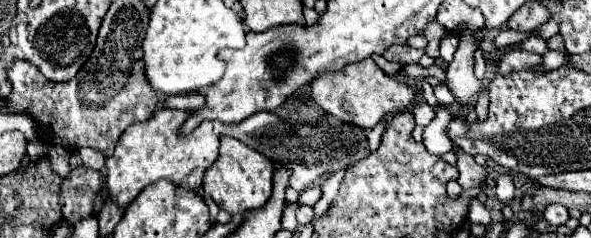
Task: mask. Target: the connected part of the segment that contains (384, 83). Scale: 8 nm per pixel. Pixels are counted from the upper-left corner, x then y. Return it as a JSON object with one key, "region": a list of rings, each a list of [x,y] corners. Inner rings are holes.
{"region":[[[372,58],[348,64],[344,70],[318,76],[312,82],[312,98],[324,112],[336,116],[340,122],[354,124],[362,130],[374,128],[382,118],[394,116],[404,110],[412,110],[418,102],[416,96],[418,96],[416,88],[384,74]]]}

